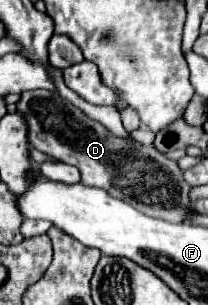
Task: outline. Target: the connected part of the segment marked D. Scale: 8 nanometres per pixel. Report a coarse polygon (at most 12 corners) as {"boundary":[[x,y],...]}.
{"boundary":[[51,90],[17,112],[29,144],[147,216],[183,222],[177,162],[115,138]]}

